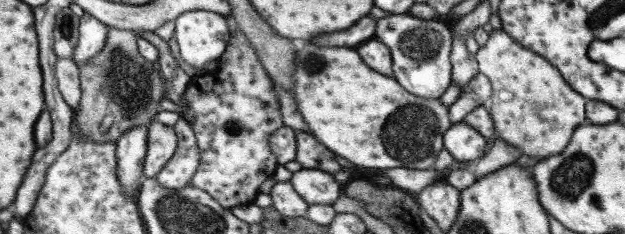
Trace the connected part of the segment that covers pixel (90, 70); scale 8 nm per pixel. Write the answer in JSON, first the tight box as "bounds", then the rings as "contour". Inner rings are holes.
{"bounds":[74,28,166,143],"contour":[[[110,28],[103,49],[84,65],[78,65],[82,96],[78,107],[74,110],[74,120],[80,128],[80,135],[88,137],[95,143],[116,142],[132,127],[155,120],[161,110],[159,103],[166,97],[165,80],[159,74],[157,63],[145,59],[139,53],[137,38],[133,31]]]}

